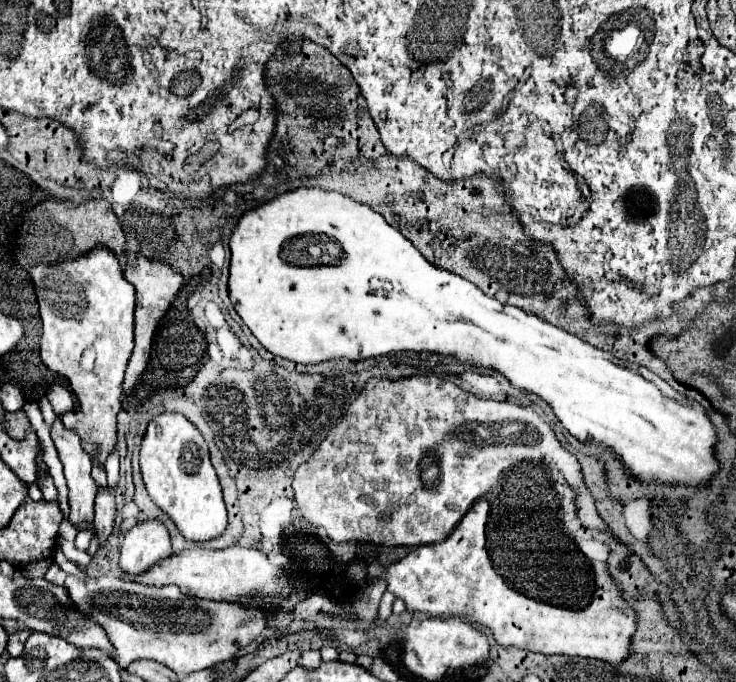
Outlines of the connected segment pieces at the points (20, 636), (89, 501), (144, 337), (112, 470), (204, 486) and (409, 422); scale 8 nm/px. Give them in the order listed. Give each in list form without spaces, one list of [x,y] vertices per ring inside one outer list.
[[[16,631],[16,633],[12,633],[10,635],[10,639],[8,639],[8,653],[12,655],[12,657],[18,657],[20,653],[22,653],[22,649],[24,649],[24,643],[26,643],[26,639],[30,637],[30,631]]]
[[[56,419],[54,425],[52,425],[52,441],[58,449],[58,455],[60,455],[60,461],[64,465],[64,477],[68,481],[68,505],[70,505],[70,515],[68,515],[68,521],[72,527],[78,527],[78,525],[90,525],[94,521],[94,497],[96,497],[96,483],[94,479],[90,477],[90,469],[92,469],[92,461],[90,461],[90,455],[82,449],[80,445],[80,437],[70,431],[70,429],[64,429],[62,421]]]
[[[138,257],[138,267],[132,267],[132,265],[126,265],[124,267],[124,277],[128,283],[134,285],[136,289],[136,313],[134,313],[134,353],[130,357],[130,363],[128,363],[128,369],[126,369],[126,379],[124,379],[124,393],[126,395],[132,395],[132,391],[136,389],[136,383],[140,381],[140,377],[146,373],[146,367],[148,367],[148,357],[150,357],[150,351],[152,351],[152,343],[154,343],[154,333],[156,333],[156,327],[160,323],[160,319],[168,313],[168,309],[172,307],[178,291],[182,289],[184,285],[184,277],[178,275],[176,271],[172,271],[168,265],[164,263],[156,263],[156,261],[148,261],[146,257]]]
[[[114,451],[106,461],[106,475],[108,475],[108,487],[118,489],[120,481],[120,467],[118,467],[118,451]]]
[[[162,413],[150,421],[142,439],[140,469],[152,501],[174,521],[186,541],[202,545],[220,537],[228,527],[222,489],[210,463],[200,431],[180,413]]]
[[[424,373],[424,375],[416,375],[416,377],[408,377],[408,379],[402,379],[402,381],[388,381],[388,379],[370,379],[366,383],[366,387],[362,389],[362,393],[358,395],[358,399],[348,407],[346,415],[342,417],[342,421],[330,431],[330,435],[320,443],[318,451],[298,467],[296,475],[294,475],[294,495],[296,495],[296,503],[298,503],[298,509],[300,509],[300,515],[320,531],[320,535],[330,541],[356,541],[361,545],[374,545],[374,547],[394,547],[394,545],[430,545],[430,543],[438,543],[438,541],[444,541],[452,529],[458,525],[458,521],[468,513],[468,509],[474,505],[474,501],[478,501],[484,493],[488,493],[500,479],[500,475],[504,471],[508,471],[510,467],[516,465],[516,461],[526,461],[526,451],[530,453],[528,455],[528,461],[532,459],[532,445],[534,445],[534,461],[544,461],[545,459],[555,461],[555,466],[558,468],[564,479],[568,481],[568,485],[572,487],[574,491],[574,505],[578,509],[578,519],[584,527],[588,529],[596,529],[596,531],[602,531],[602,533],[608,533],[614,537],[614,533],[608,529],[606,521],[598,515],[596,507],[594,507],[594,497],[590,493],[590,489],[586,487],[584,483],[584,475],[582,475],[582,469],[580,469],[580,463],[578,459],[562,449],[560,441],[556,439],[554,431],[550,429],[550,425],[530,407],[518,407],[514,403],[508,403],[508,401],[490,401],[490,399],[480,399],[464,389],[460,389],[458,385],[438,377],[438,375],[430,375],[430,373]]]

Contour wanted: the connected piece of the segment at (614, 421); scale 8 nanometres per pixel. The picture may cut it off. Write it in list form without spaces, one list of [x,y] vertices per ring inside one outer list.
[[[298,187],[292,193],[278,195],[270,203],[254,209],[254,211],[244,213],[244,217],[238,221],[238,225],[236,225],[236,229],[234,229],[232,237],[230,237],[230,251],[232,251],[230,281],[228,281],[230,301],[234,303],[238,315],[248,325],[252,335],[262,343],[262,347],[266,351],[270,351],[276,357],[284,357],[284,359],[290,359],[290,361],[302,363],[302,365],[314,365],[314,363],[322,363],[322,361],[330,361],[330,359],[358,361],[358,359],[368,359],[368,357],[390,355],[392,351],[412,351],[412,353],[430,351],[430,353],[448,355],[448,357],[454,357],[456,361],[460,361],[464,365],[494,369],[494,371],[502,373],[510,381],[510,385],[514,389],[530,391],[530,393],[538,395],[542,401],[546,401],[552,407],[554,415],[566,427],[566,431],[570,435],[574,435],[580,443],[604,445],[604,449],[618,455],[618,459],[622,461],[624,471],[628,471],[632,477],[642,479],[644,483],[652,481],[652,483],[660,483],[660,485],[684,485],[684,487],[690,487],[690,489],[698,491],[702,487],[710,487],[710,483],[720,473],[720,461],[718,461],[718,455],[716,455],[718,431],[716,431],[714,423],[710,421],[708,411],[698,401],[678,393],[664,379],[660,379],[658,375],[654,375],[646,367],[624,361],[624,359],[618,359],[608,351],[592,347],[586,341],[578,339],[576,335],[570,335],[570,333],[562,331],[560,327],[554,327],[554,325],[542,321],[540,317],[536,317],[532,313],[526,313],[526,311],[522,311],[522,309],[518,309],[514,305],[504,305],[500,301],[494,301],[492,297],[484,295],[484,291],[480,291],[476,285],[462,279],[460,275],[450,273],[446,269],[438,269],[398,229],[388,225],[380,213],[376,213],[374,209],[370,209],[366,205],[360,205],[360,203],[352,201],[350,197],[344,197],[344,195],[336,193],[336,191],[322,191],[318,187],[310,187],[310,189],[308,187]]]

